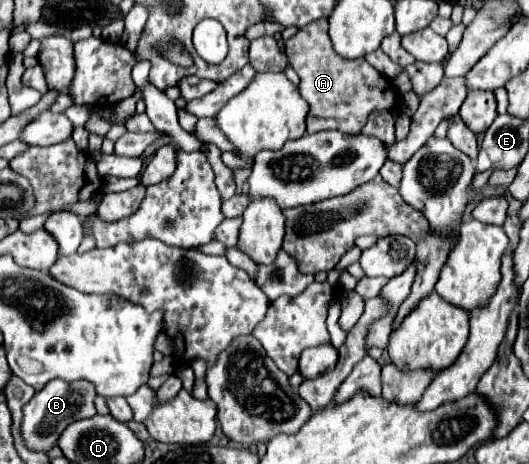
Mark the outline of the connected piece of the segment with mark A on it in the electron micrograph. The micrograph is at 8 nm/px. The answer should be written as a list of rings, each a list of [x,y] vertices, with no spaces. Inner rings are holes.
[[[327,19],[313,21],[299,29],[297,35],[285,41],[285,53],[301,79],[299,91],[311,107],[307,115],[307,133],[325,129],[361,133],[369,111],[395,109],[395,105],[399,105],[399,95],[393,91],[391,81],[371,67],[363,57],[345,59],[335,53],[327,35]]]

